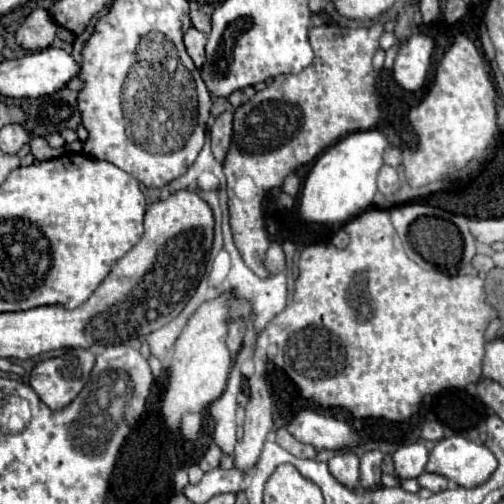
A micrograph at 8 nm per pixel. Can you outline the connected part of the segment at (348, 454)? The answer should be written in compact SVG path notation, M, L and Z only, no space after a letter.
M351 450L335 454L329 460L329 472L333 474L333 478L337 478L343 486L349 486L351 490L359 486L359 458Z

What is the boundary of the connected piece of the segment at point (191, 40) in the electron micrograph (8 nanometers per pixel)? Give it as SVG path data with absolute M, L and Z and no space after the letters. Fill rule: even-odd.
M189 28L183 36L183 42L185 42L185 48L187 48L187 54L191 56L191 60L195 62L197 68L203 66L205 62L205 34L199 32L197 28Z

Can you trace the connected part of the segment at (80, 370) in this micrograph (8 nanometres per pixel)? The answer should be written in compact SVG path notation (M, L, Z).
M83 348L69 350L61 358L43 360L31 372L31 388L37 392L37 396L41 398L41 402L47 404L51 410L63 410L85 388L85 382L89 380L93 364L95 364L95 356L91 354L91 350L83 350Z

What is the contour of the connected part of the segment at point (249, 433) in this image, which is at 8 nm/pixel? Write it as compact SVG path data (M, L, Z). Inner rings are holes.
M263 374L253 376L249 380L249 392L251 392L249 394L251 400L245 408L245 414L247 414L245 434L243 434L243 440L237 442L235 446L235 468L241 468L243 472L249 472L251 466L257 462L263 442L273 428L273 420L271 420L273 402Z

